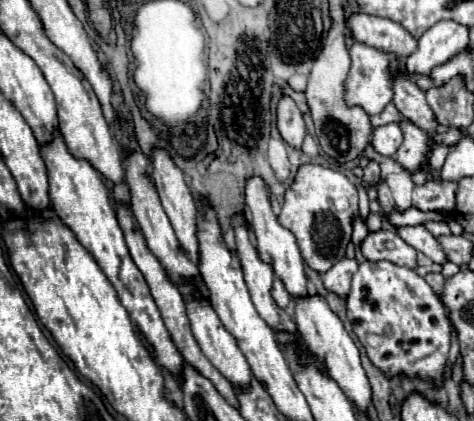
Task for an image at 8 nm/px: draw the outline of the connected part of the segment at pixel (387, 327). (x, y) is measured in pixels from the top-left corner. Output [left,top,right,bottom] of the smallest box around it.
[346,260,450,382]

